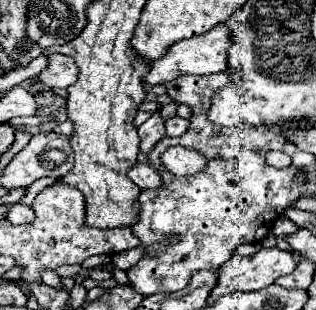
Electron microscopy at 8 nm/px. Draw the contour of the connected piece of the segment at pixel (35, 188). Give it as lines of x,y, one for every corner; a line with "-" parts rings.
42,177
36,181
34,181
30,186
26,189
26,194
20,203
25,205
31,205
34,201
34,198
48,185
52,185
54,183
54,178
52,177

